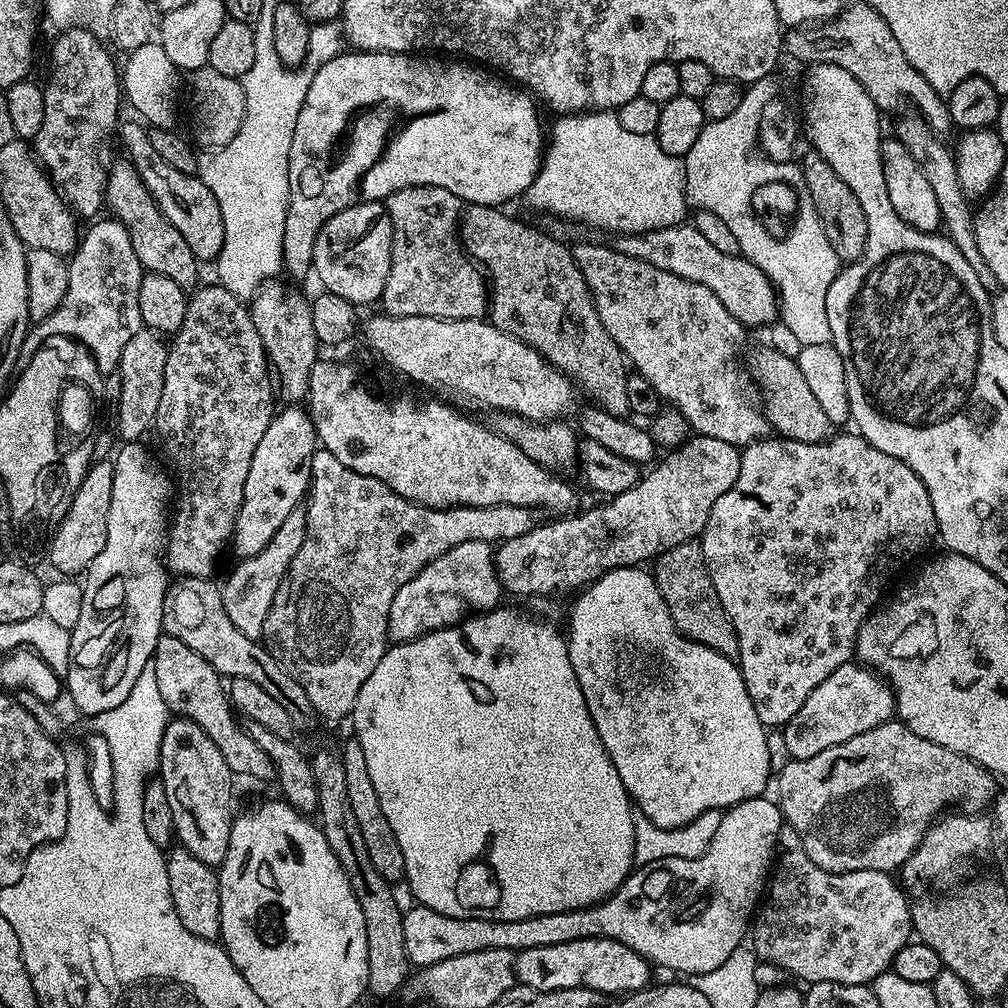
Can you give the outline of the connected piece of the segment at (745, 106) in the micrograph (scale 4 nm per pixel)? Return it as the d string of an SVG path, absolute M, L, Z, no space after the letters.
M767 76L761 80L747 85L744 88L742 102L738 102L737 108L726 118L707 121L698 134L694 146L682 157L684 162L684 177L686 178L686 190L684 195L693 209L714 214L728 227L730 234L734 234L740 247L739 255L749 260L766 278L772 287L776 289L778 297L778 314L781 323L790 328L791 333L798 338L801 344L827 344L830 340L830 326L826 318L826 290L830 290L830 282L840 273L842 262L838 254L834 254L834 246L830 246L826 238L826 230L822 230L822 222L814 210L814 202L806 194L799 197L798 215L791 223L786 234L773 236L767 232L767 228L755 216L751 208L751 199L755 190L770 182L785 182L793 186L803 185L804 175L800 173L795 163L779 164L760 151L760 119L764 106L777 99L775 79Z

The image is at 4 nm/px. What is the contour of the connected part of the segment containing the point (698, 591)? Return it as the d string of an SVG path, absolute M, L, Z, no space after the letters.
M687 540L678 546L674 546L670 550L661 552L655 557L654 575L656 585L662 594L662 598L666 602L666 606L670 610L670 618L674 618L676 629L683 636L690 640L697 640L702 646L710 646L716 652L721 652L729 658L739 657L740 647L738 646L738 638L734 626L730 622L730 618L726 614L726 610L722 606L722 602L718 598L718 590L714 590L714 582L708 573L708 567L704 561L704 555L696 540Z

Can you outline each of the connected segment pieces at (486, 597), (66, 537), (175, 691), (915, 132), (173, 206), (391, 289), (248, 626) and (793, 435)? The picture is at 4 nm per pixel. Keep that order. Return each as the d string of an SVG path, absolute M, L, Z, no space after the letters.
M479 540L478 542L462 542L454 550L442 554L442 558L434 558L406 586L394 594L394 602L390 604L390 618L388 619L388 639L397 644L405 644L408 640L417 640L439 628L448 628L452 624L459 624L469 615L490 612L501 603L502 589L500 579L496 573L496 557L492 544Z
M96 460L82 478L78 490L73 494L72 501L66 514L55 525L50 536L52 545L48 548L48 560L57 568L59 575L64 578L76 578L88 571L89 566L102 554L102 546L106 546L106 522L110 522L110 494L114 491L114 470L112 460Z
M161 634L150 662L154 666L154 679L158 682L158 691L162 693L162 702L166 702L169 713L202 726L202 730L206 730L206 734L214 741L214 746L218 746L222 758L226 758L226 766L230 766L233 774L240 775L241 772L242 775L249 776L252 780L275 781L276 767L270 754L266 754L266 750L262 750L262 746L258 746L258 742L254 742L254 738L250 738L247 727L238 719L237 713L228 699L225 681L220 673L214 670L214 666L210 666L210 662L206 662L206 658L202 658L202 654L194 654L194 650L190 650L190 646L186 646L186 642L182 642L182 638Z
M911 114L906 116L896 124L895 139L902 142L910 151L910 155L918 164L919 170L925 175L926 182L933 189L934 198L937 199L940 212L941 225L945 233L954 246L962 253L962 258L973 267L974 274L988 293L995 293L999 289L997 278L994 276L990 266L982 257L982 252L978 248L976 236L975 213L973 212L971 203L968 197L961 194L961 183L958 181L958 170L955 155L951 149L943 146L944 142L938 135L928 128L928 125L919 116Z
M135 123L119 125L118 140L120 136L124 143L123 155L138 170L146 190L154 198L158 210L166 214L170 226L174 226L174 230L178 230L178 234L186 238L186 246L190 246L197 261L215 261L216 255L222 250L224 231L222 212L218 210L218 200L214 198L214 194L210 194L210 186L203 184L199 175L182 174L182 170L174 170L174 166L162 162L162 157L154 151L154 146L150 146L148 128L143 123Z
M414 186L390 194L386 211L390 221L390 251L383 311L402 318L481 319L490 308L490 284L458 243L462 201L450 190Z
M297 510L278 526L274 538L258 550L250 558L240 560L237 568L222 580L220 593L226 606L226 614L230 614L230 622L246 634L246 638L260 640L266 626L266 614L270 614L270 606L274 606L274 594L278 594L278 586L282 586L282 578L286 578L286 570L290 570L290 562L294 562L294 554L302 550L302 542L306 538L306 515Z
M764 346L746 360L746 368L752 383L759 391L762 411L768 419L768 425L777 437L811 444L832 439L834 425L830 418L826 418L822 405L814 398L814 393L807 385L802 370L798 370L798 362L795 359L779 353L771 346Z

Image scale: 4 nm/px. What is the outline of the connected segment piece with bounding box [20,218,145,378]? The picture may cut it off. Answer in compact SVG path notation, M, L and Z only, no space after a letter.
M115 218L104 219L97 219L89 223L92 224L89 228L83 229L80 242L68 260L70 283L66 285L66 298L62 298L62 306L58 306L50 318L29 331L20 351L31 354L42 347L45 340L65 336L86 346L101 377L108 378L111 372L113 375L119 369L126 342L130 342L130 338L134 338L142 326L138 310L138 286L142 286L145 271L138 262L138 254L134 254L126 228Z

